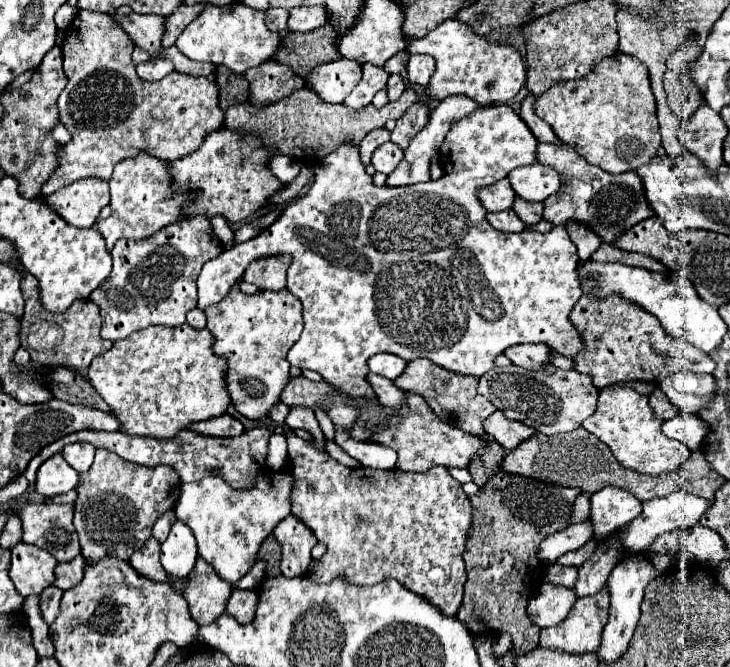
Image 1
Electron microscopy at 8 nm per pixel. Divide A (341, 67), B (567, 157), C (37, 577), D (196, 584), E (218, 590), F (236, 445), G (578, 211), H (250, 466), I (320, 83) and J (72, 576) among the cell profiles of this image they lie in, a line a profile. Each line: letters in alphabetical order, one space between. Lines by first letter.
A I
B G
C
D E
F H
J

